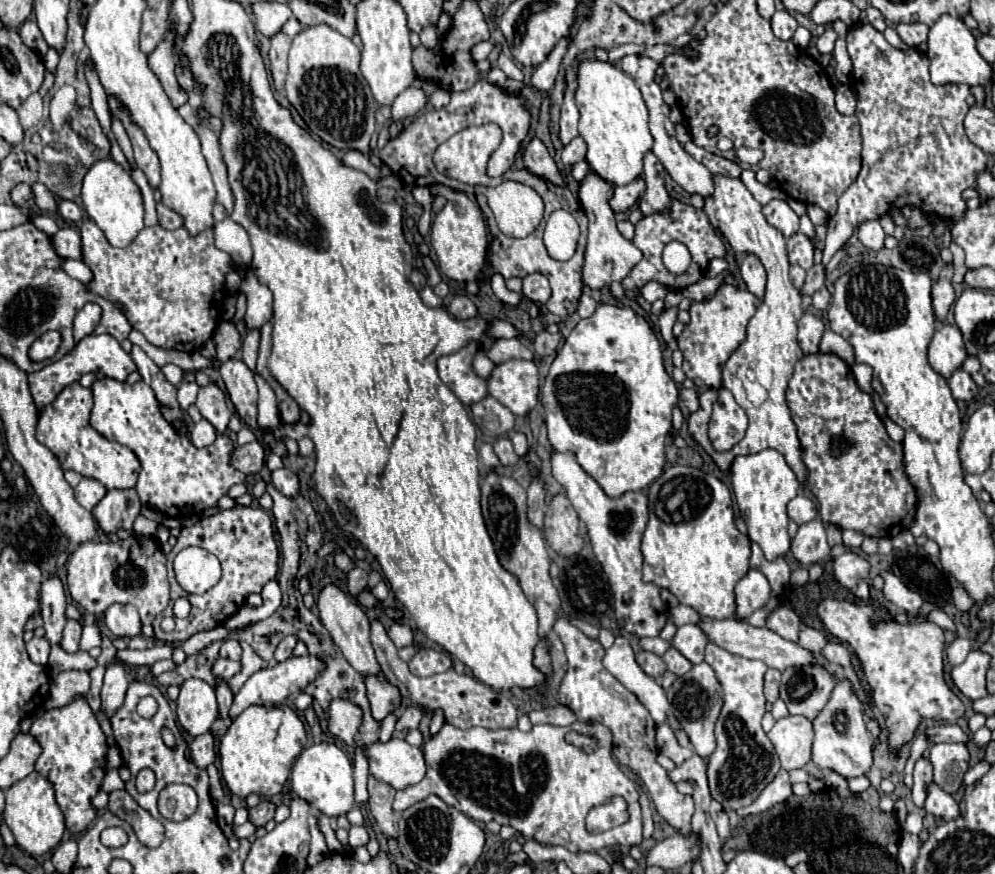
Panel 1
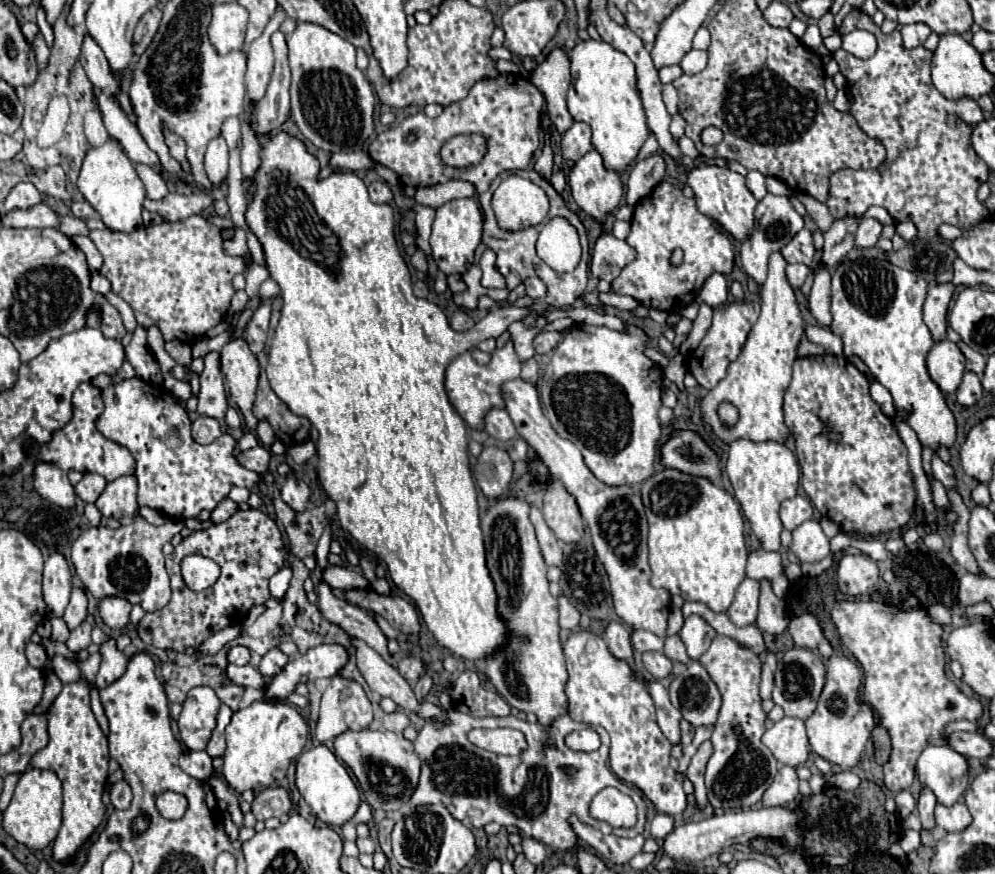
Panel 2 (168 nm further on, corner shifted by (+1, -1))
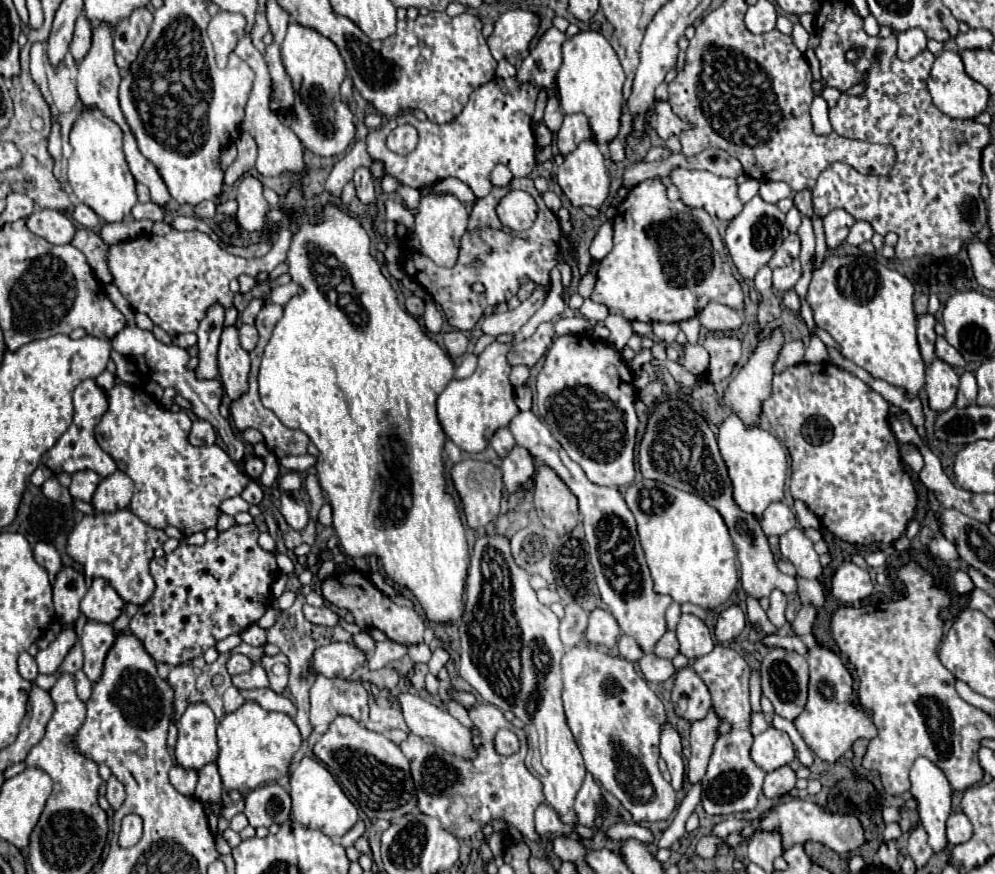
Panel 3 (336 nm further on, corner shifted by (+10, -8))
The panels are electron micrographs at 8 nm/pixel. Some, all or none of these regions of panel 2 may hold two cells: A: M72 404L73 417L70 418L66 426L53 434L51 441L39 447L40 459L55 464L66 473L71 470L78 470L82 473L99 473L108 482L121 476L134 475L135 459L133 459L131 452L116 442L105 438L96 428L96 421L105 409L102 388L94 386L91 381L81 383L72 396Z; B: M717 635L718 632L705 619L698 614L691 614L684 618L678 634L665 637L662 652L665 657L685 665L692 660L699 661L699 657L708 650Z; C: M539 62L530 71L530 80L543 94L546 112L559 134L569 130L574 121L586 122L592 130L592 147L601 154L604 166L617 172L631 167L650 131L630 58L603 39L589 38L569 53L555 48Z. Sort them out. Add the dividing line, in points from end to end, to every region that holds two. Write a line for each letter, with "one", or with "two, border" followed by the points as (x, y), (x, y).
A: one
B: two, border (679, 633), (678, 636), (690, 660)
C: two, border (568, 53), (571, 81), (566, 93), (566, 105), (568, 112), (574, 120)

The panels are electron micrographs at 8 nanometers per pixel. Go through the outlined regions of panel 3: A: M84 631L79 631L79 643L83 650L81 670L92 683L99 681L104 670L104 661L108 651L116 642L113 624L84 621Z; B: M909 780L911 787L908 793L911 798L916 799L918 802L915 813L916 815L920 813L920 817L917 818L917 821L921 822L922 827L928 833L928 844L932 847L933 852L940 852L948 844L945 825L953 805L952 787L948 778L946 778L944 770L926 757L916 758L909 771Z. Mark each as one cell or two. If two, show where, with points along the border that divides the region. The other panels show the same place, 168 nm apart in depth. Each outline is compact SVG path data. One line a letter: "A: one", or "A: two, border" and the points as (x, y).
A: one
B: one

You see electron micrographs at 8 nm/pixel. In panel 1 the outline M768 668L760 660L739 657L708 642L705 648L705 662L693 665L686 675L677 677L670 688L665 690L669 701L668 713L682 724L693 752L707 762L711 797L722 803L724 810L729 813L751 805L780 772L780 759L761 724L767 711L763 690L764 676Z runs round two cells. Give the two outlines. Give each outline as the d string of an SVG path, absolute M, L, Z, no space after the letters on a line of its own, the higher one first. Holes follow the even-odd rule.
M710 642L706 644L705 648L705 663L708 663L714 669L723 693L723 707L715 723L717 747L708 758L707 780L711 797L722 803L724 810L730 813L741 809L741 807L751 805L759 793L765 789L766 785L772 782L775 775L780 772L780 759L761 724L762 717L767 711L767 702L763 690L764 676L769 667L760 660L739 657Z
M705 662L693 665L686 675L677 677L665 692L669 701L668 713L682 724L682 729L688 736L693 752L704 759L704 762L708 762L708 758L717 747L715 723L723 707L722 686L714 669Z

